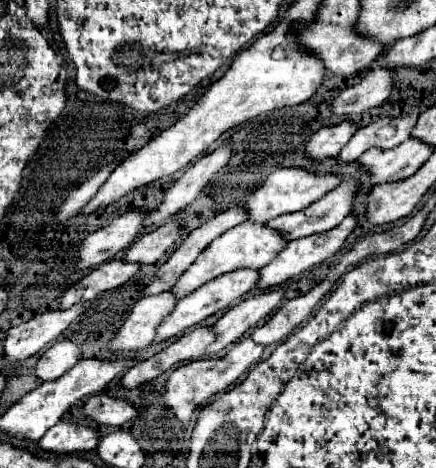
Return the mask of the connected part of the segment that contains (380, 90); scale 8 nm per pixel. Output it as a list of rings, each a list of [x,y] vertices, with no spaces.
[[[378,59],[368,69],[364,79],[352,87],[346,87],[334,101],[332,109],[336,115],[358,115],[370,107],[382,105],[394,89],[396,71],[378,67]]]

